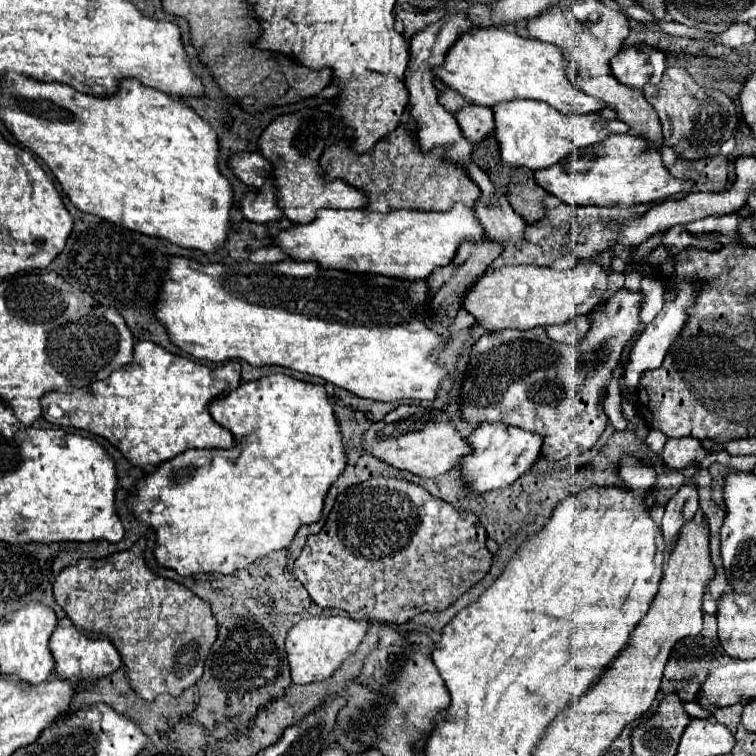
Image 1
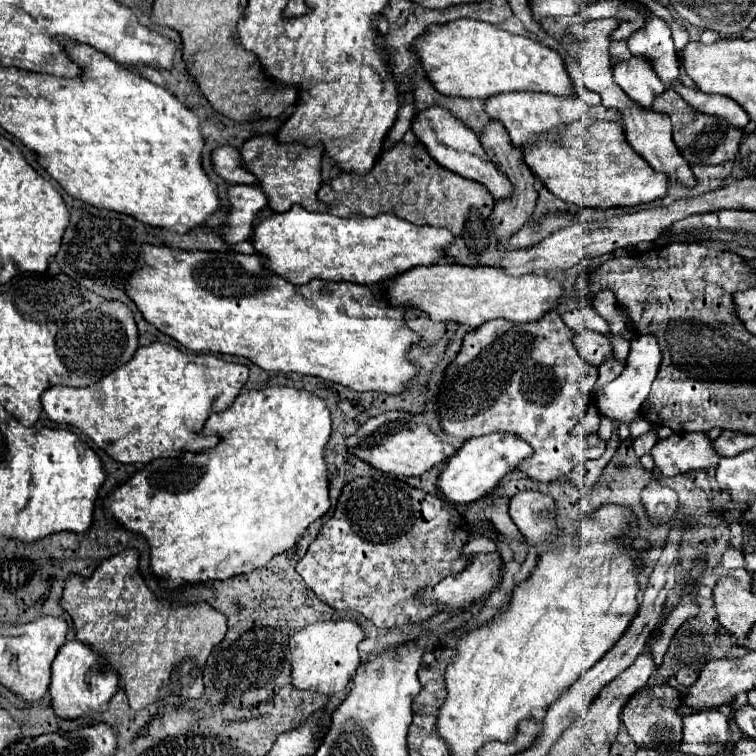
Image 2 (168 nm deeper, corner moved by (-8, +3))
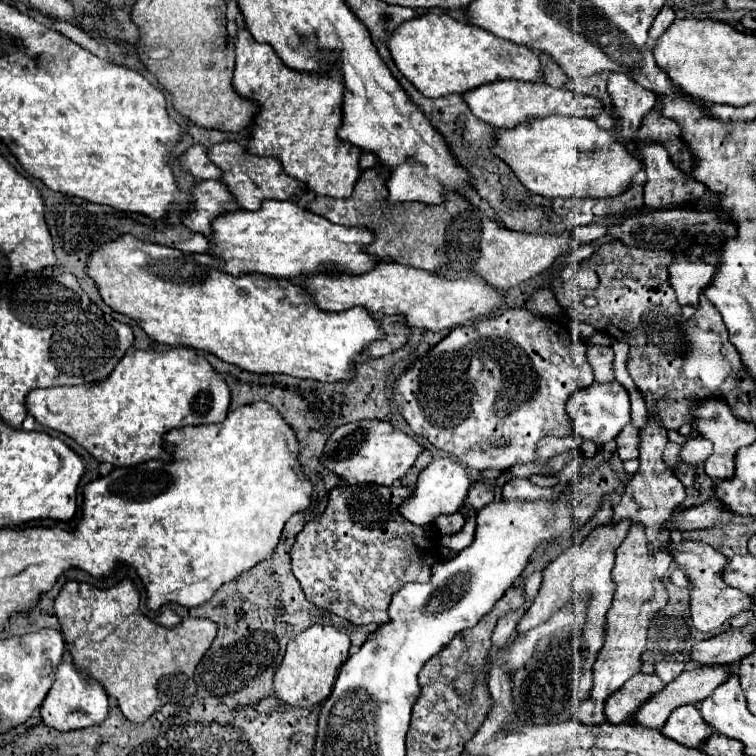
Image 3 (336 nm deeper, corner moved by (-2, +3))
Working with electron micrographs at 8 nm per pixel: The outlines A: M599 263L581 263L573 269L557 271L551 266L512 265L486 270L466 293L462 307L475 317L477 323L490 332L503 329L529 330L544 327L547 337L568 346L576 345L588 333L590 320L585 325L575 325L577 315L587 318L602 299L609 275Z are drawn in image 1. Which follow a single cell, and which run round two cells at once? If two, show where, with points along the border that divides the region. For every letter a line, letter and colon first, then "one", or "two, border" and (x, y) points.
A: two, border (576, 319), (560, 324), (544, 327)

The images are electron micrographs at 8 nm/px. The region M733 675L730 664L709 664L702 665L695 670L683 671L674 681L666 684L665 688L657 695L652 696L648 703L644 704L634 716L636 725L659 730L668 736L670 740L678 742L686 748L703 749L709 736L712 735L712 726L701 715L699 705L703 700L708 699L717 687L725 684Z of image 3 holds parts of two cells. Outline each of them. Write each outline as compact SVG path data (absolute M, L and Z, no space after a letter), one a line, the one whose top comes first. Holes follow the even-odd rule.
M700 664L695 670L683 671L678 678L666 684L661 692L652 696L652 699L648 700L648 703L644 704L644 706L637 711L634 716L634 723L644 726L644 728L660 731L663 729L665 721L667 721L667 718L669 718L673 710L685 706L685 704L699 706L700 702L708 699L708 696L711 696L712 692L716 691L717 687L721 687L721 684L725 684L732 675L733 670L731 670L730 664Z
M685 704L669 715L660 730L670 740L678 742L686 748L703 749L709 736L712 735L712 726L701 715L699 706Z

